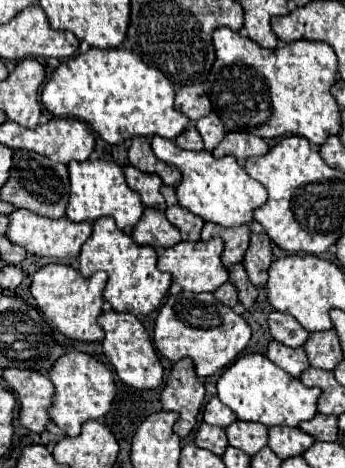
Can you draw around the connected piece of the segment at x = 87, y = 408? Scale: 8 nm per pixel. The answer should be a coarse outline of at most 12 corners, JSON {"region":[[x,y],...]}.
{"region":[[76,350],[52,366],[52,422],[68,436],[104,418],[112,370]]}

